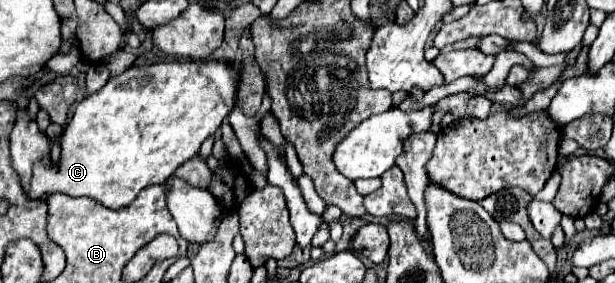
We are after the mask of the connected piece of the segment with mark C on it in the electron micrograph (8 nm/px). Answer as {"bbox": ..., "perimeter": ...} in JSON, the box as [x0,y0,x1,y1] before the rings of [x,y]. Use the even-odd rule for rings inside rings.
{"bbox":[28,62,238,210],"perimeter":[[[158,62],[128,68],[124,74],[110,78],[102,90],[86,96],[76,106],[72,120],[56,140],[62,150],[60,160],[50,160],[48,164],[38,160],[34,164],[28,198],[38,200],[44,194],[52,196],[62,192],[74,198],[86,196],[110,210],[128,206],[140,190],[150,184],[164,184],[182,162],[198,154],[202,142],[216,132],[234,108],[236,84],[238,68],[226,62]]]}

